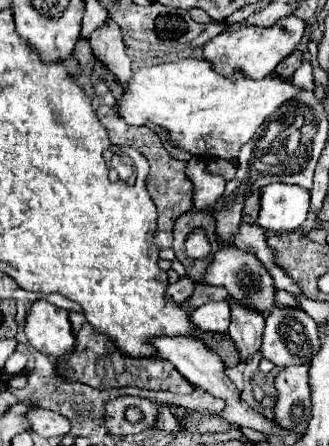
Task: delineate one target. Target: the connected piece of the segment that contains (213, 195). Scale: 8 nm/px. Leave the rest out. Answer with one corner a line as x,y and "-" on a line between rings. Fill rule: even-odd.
191,157
185,167
185,177
193,185
193,207
197,211
215,211
215,203
225,191
225,179
207,171
203,157

